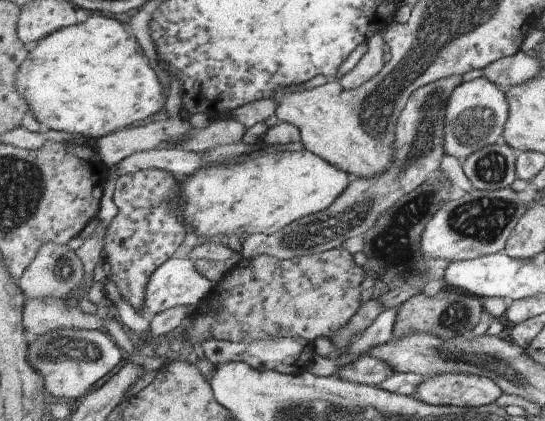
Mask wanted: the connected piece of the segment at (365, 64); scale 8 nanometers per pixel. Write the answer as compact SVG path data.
M381 30L379 34L373 36L367 42L368 50L362 56L361 60L339 80L345 90L355 90L359 86L363 86L377 76L383 68L385 68L385 58L383 58L383 46L385 46L386 30Z

